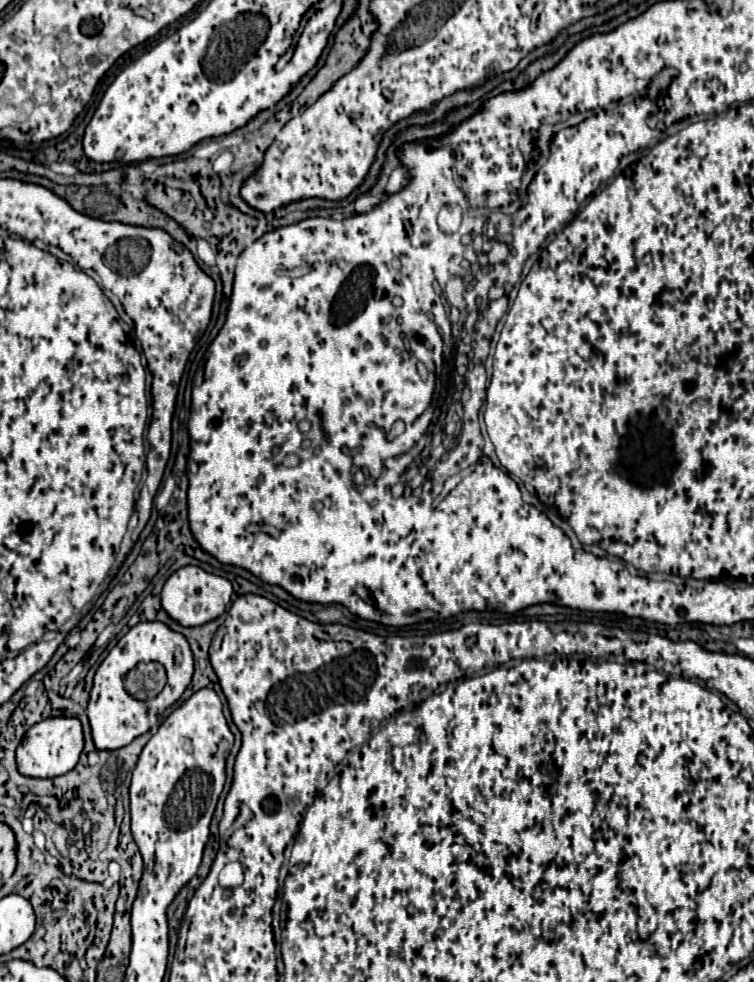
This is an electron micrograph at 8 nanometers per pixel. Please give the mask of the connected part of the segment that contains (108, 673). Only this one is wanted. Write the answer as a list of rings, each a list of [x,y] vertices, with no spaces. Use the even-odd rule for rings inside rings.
[[[139,622],[137,626],[133,626],[107,654],[107,658],[101,662],[101,666],[95,672],[95,680],[87,704],[87,718],[91,724],[91,736],[95,748],[117,750],[127,746],[147,730],[151,730],[151,716],[153,714],[159,716],[171,704],[175,704],[181,698],[183,690],[189,686],[191,676],[193,676],[193,654],[183,634],[169,630],[163,622]],[[137,662],[161,662],[169,674],[165,690],[161,690],[161,694],[153,698],[153,702],[133,702],[133,698],[129,698],[129,694],[125,694],[125,688],[121,686],[125,674]]]

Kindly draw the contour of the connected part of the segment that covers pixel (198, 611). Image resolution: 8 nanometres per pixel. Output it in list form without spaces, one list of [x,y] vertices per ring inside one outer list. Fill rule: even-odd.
[[[183,566],[181,570],[173,572],[169,576],[169,580],[165,582],[165,586],[161,590],[161,606],[175,622],[179,622],[185,628],[203,626],[203,624],[219,618],[225,612],[225,608],[231,600],[231,592],[233,590],[231,590],[229,580],[215,576],[215,574],[207,574],[199,566]]]

